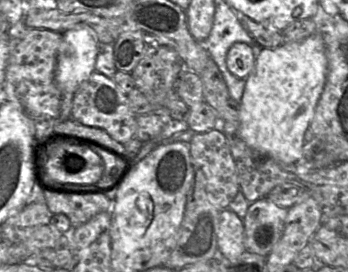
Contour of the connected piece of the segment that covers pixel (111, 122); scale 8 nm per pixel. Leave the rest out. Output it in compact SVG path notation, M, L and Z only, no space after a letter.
M92 72L74 94L71 118L79 123L106 131L115 141L126 144L136 133L136 117L125 95L113 79Z

